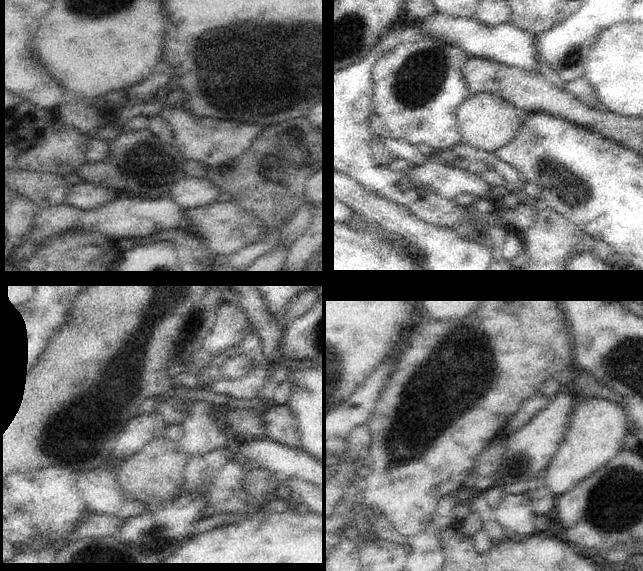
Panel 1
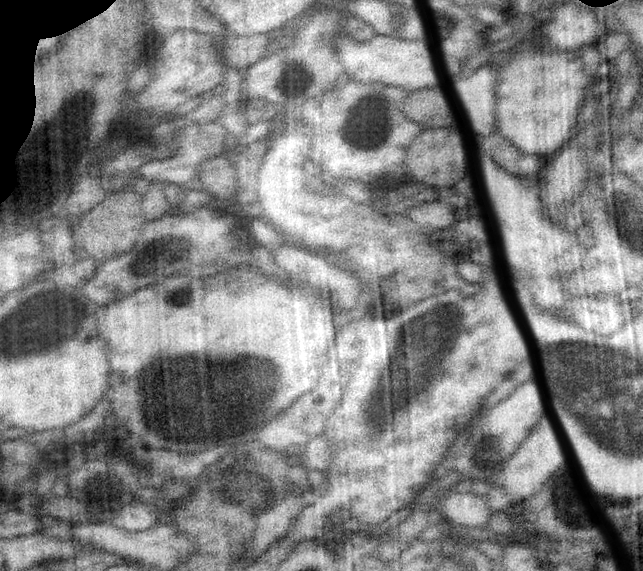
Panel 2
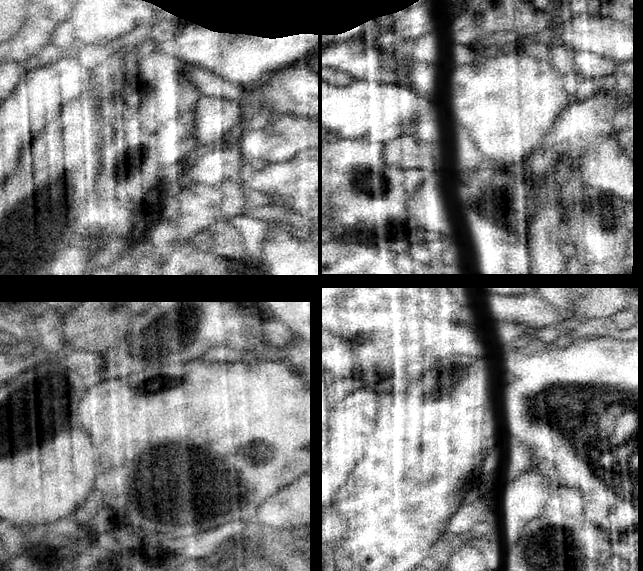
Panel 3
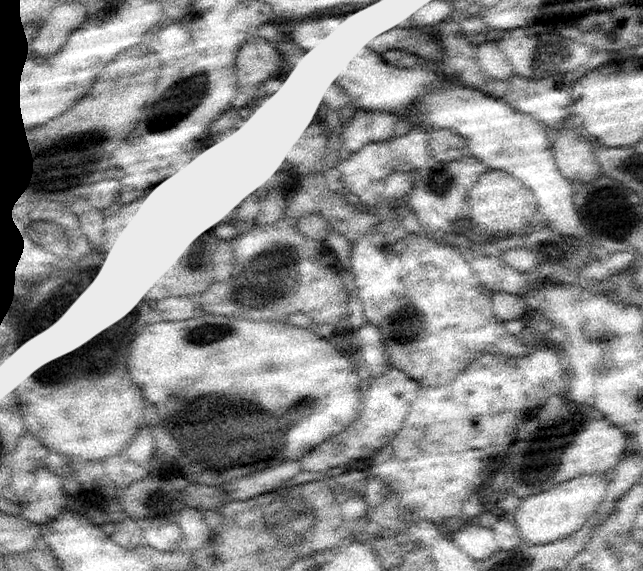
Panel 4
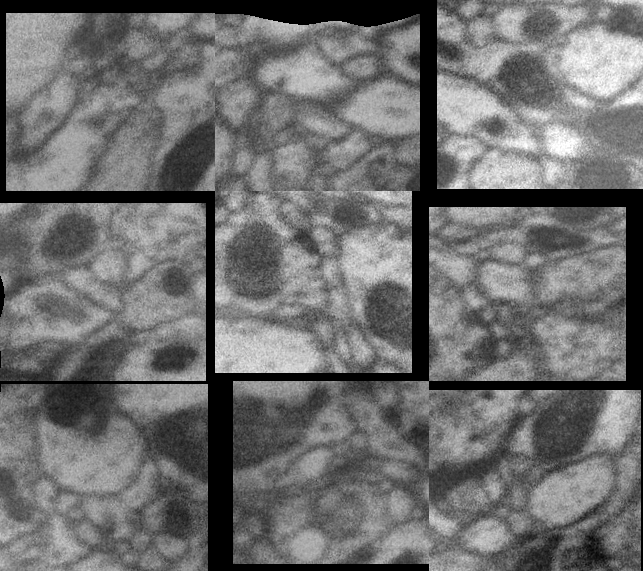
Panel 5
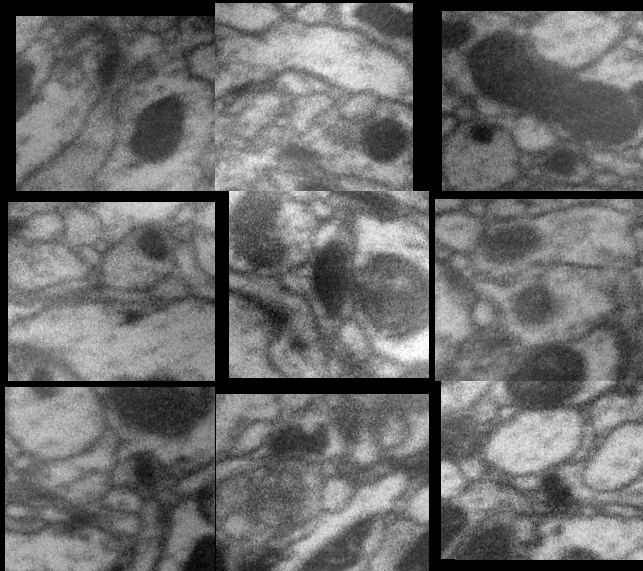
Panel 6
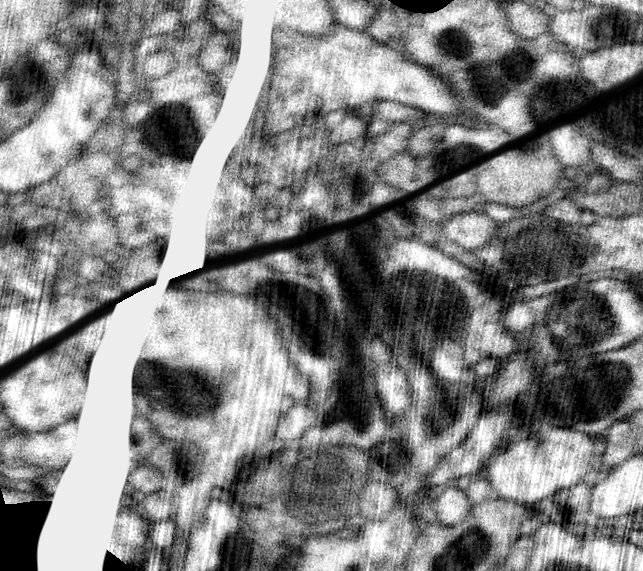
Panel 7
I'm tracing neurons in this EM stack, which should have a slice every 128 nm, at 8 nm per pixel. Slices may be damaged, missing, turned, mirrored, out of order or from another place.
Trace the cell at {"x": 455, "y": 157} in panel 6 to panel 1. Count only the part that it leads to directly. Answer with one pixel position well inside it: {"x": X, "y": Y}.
{"x": 486, "y": 121}

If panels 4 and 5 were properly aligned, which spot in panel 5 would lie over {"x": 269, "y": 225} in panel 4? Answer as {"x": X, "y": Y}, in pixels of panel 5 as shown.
{"x": 231, "y": 215}

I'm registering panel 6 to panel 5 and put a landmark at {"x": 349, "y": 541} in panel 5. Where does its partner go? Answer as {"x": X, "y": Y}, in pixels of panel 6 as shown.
{"x": 280, "y": 523}

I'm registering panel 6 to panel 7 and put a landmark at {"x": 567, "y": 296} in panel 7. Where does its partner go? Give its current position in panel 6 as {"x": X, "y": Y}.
{"x": 531, "y": 286}

